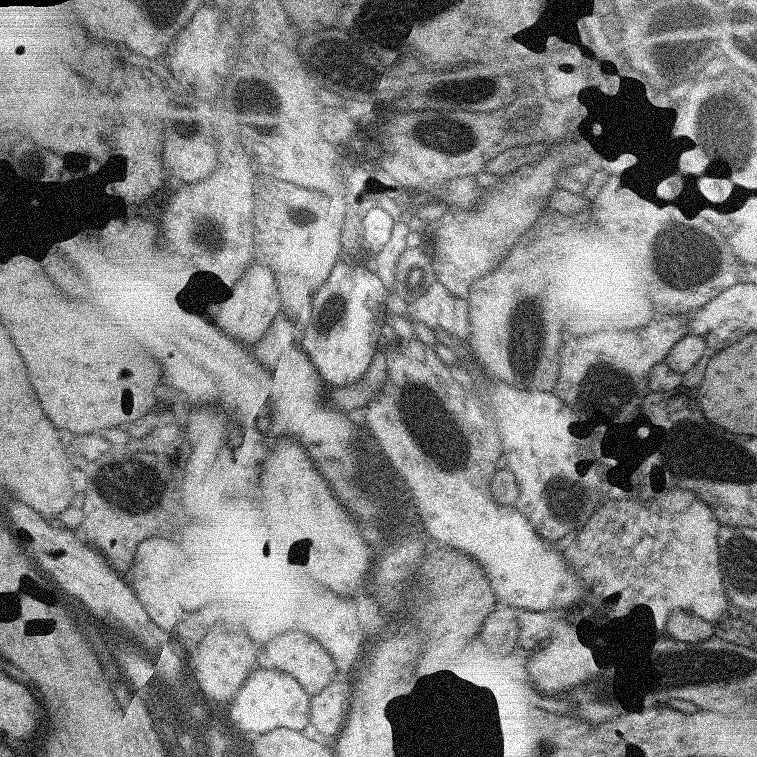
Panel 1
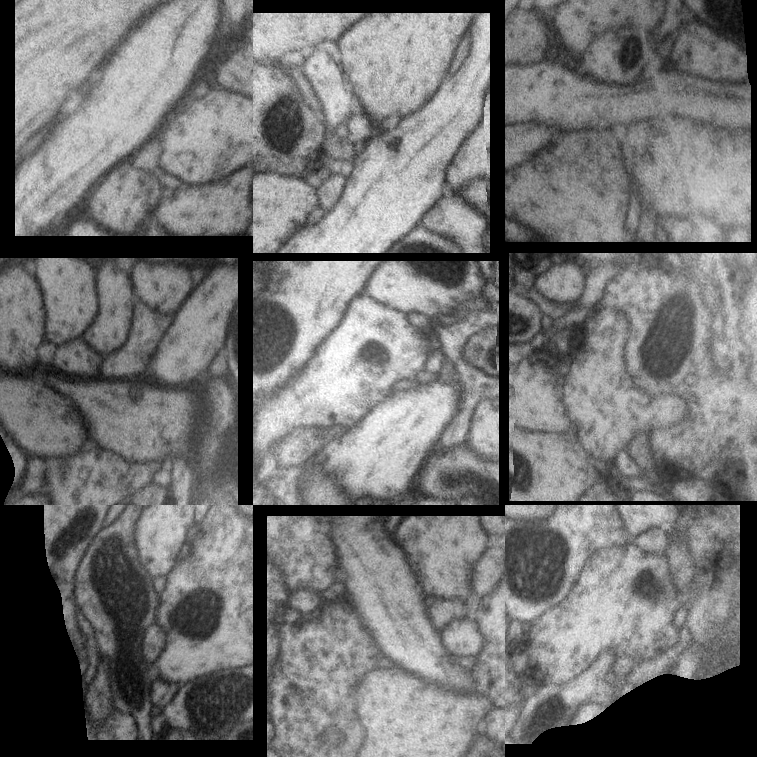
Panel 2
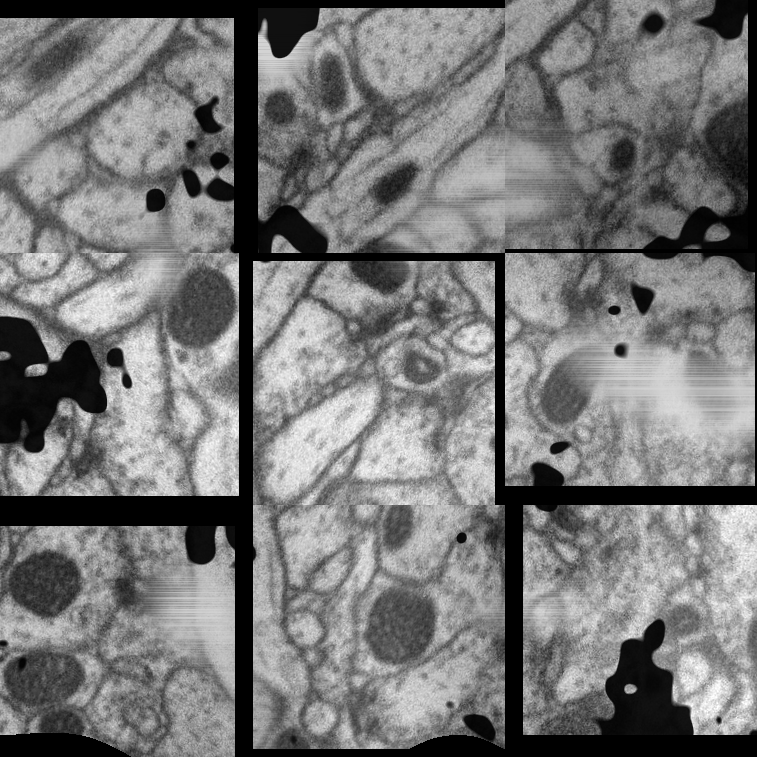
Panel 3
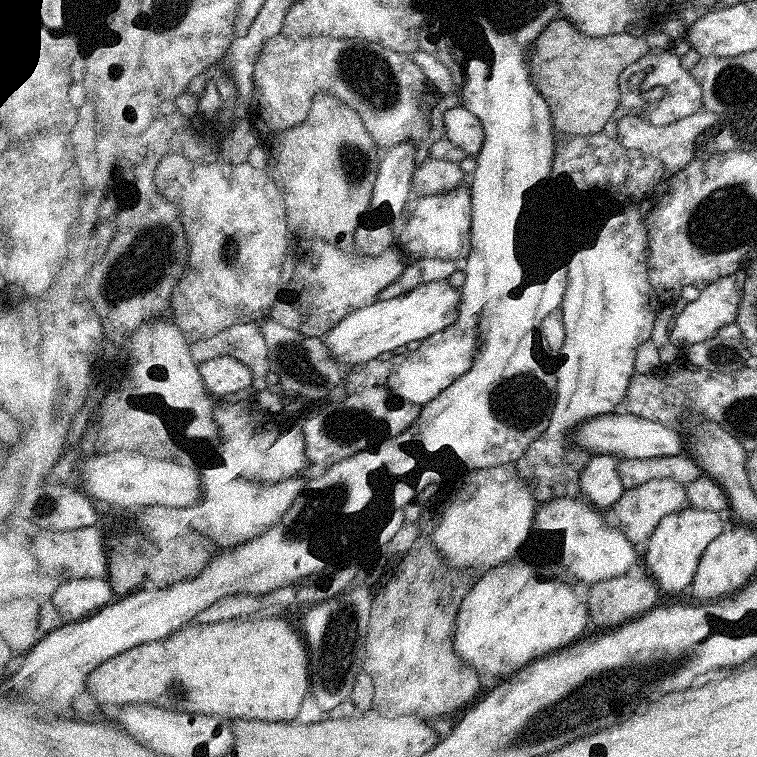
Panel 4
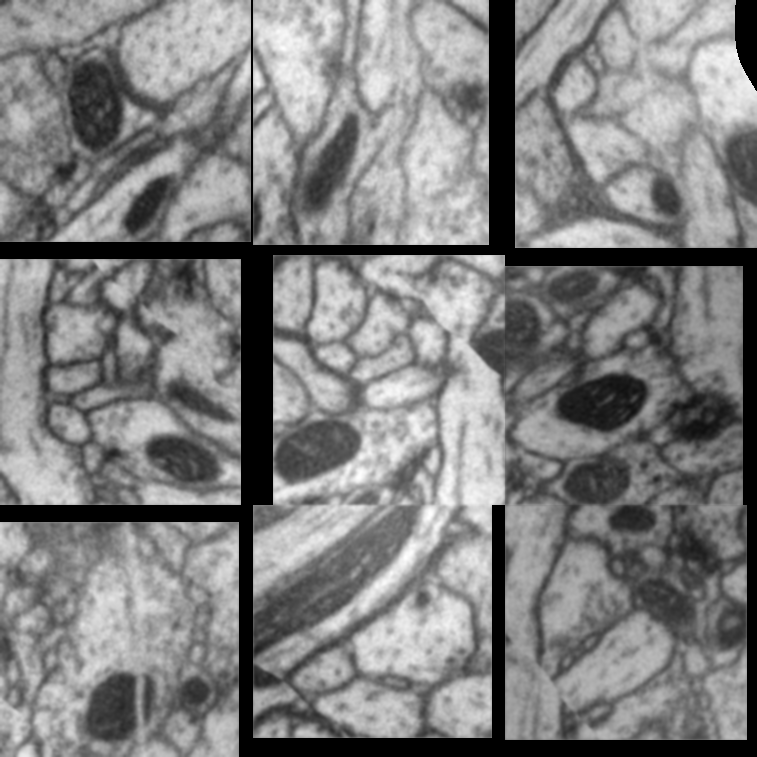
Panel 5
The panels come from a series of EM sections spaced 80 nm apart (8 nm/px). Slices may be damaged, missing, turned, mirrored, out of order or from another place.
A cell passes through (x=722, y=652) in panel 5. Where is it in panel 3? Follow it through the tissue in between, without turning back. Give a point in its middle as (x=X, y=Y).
(x=459, y=365)

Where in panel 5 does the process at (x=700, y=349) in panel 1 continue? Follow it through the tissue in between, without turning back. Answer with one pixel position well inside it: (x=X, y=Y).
(x=70, y=423)

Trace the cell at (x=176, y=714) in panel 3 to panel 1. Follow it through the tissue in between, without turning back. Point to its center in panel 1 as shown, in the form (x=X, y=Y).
(x=749, y=384)

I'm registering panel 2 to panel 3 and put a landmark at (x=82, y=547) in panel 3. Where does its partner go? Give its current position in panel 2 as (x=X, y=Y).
(x=219, y=568)

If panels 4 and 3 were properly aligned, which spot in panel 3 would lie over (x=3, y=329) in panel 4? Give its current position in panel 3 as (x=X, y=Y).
(x=690, y=294)

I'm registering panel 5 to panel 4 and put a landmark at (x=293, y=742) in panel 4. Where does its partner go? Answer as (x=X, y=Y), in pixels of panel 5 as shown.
(x=116, y=8)

